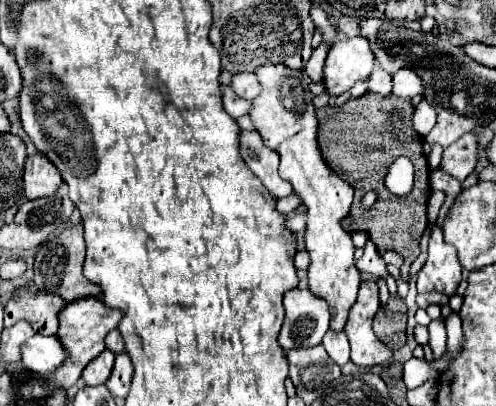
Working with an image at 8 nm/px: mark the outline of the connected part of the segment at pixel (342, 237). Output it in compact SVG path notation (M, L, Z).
M263 64L255 70L255 76L261 84L261 92L249 104L249 116L263 138L263 142L279 154L279 176L291 182L293 192L301 198L301 204L307 208L307 228L305 228L305 250L309 252L311 264L307 270L309 290L327 300L331 308L331 330L341 332L347 322L347 312L355 304L361 272L353 260L353 240L341 228L341 220L347 216L353 202L353 188L349 182L341 180L325 164L319 146L317 146L317 116L311 102L313 94L305 84L301 70L291 70L283 64Z

